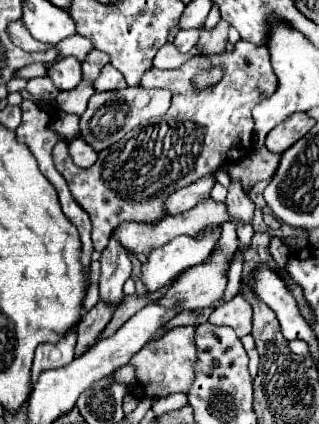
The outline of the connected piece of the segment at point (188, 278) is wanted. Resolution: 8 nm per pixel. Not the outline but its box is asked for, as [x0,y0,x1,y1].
[155,224,237,310]

